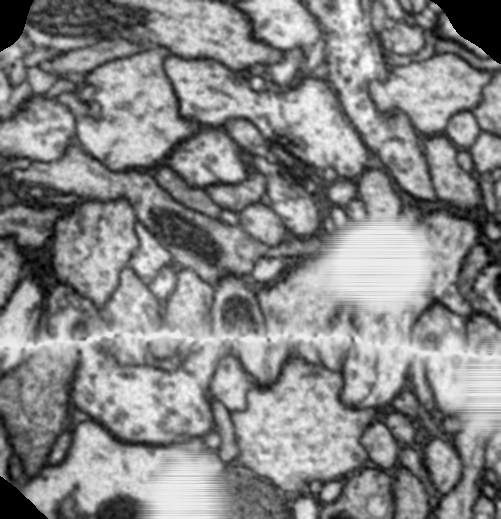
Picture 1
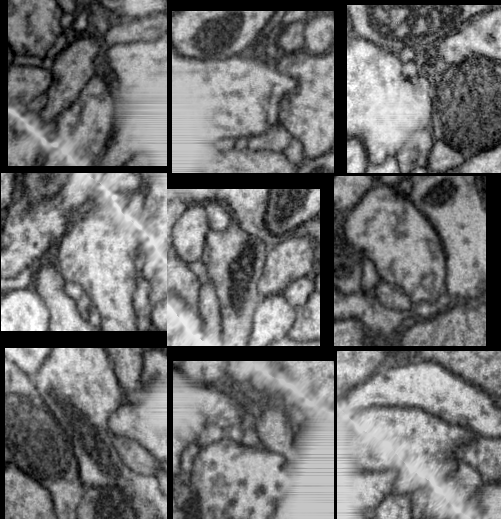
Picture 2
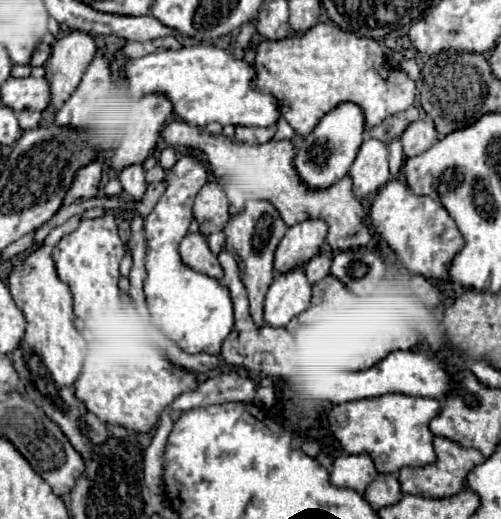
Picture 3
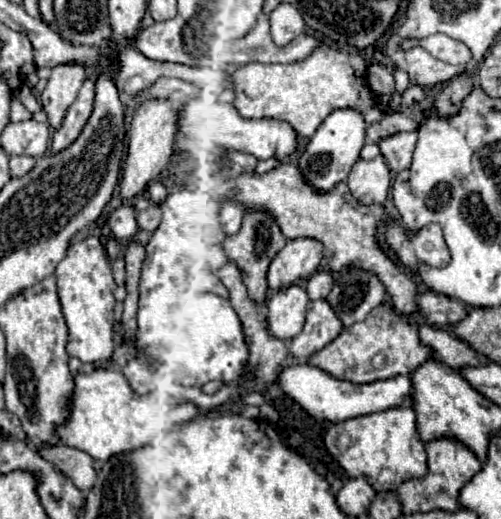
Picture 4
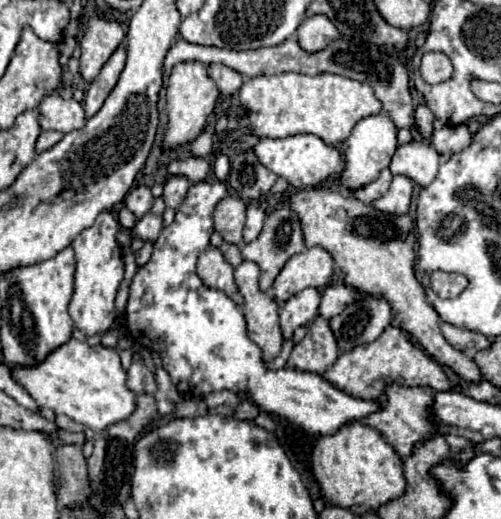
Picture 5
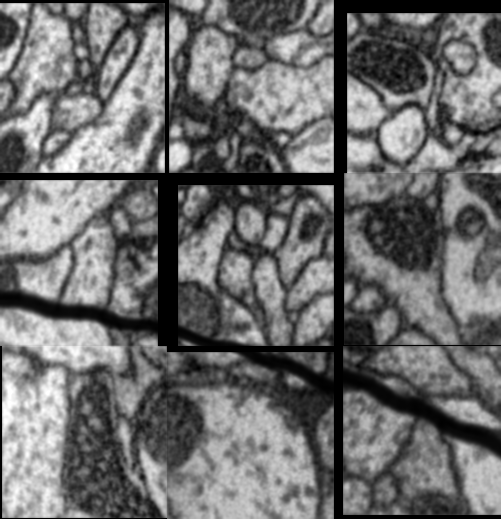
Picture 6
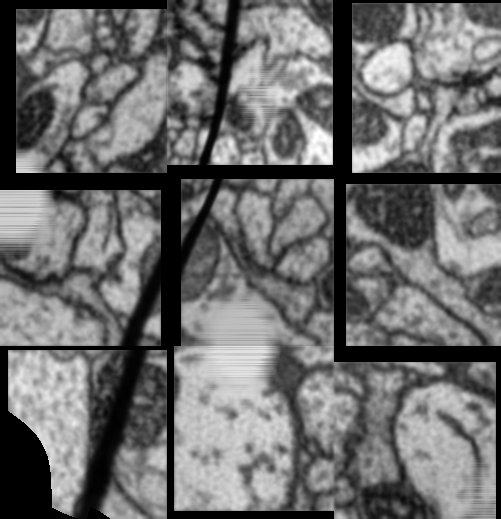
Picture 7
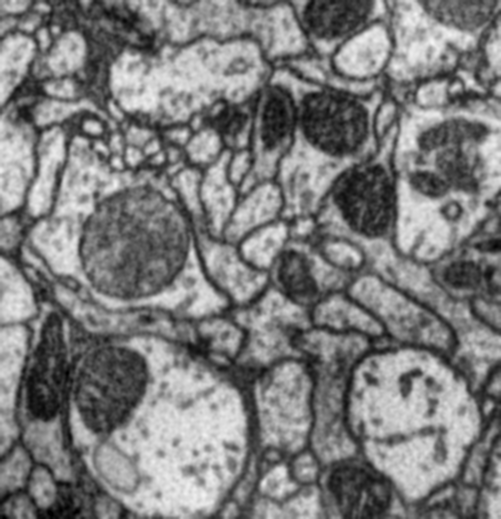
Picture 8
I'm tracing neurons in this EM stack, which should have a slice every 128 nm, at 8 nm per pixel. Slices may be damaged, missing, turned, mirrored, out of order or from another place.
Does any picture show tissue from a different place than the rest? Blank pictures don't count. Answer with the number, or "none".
none

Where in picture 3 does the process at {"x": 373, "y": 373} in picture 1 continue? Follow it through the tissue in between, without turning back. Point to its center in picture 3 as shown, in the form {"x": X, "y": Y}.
{"x": 206, "y": 84}

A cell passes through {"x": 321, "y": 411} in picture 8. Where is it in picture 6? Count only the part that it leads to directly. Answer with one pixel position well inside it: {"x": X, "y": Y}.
{"x": 426, "y": 469}

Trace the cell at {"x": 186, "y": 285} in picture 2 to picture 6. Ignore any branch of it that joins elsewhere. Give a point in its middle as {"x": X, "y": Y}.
{"x": 235, "y": 274}

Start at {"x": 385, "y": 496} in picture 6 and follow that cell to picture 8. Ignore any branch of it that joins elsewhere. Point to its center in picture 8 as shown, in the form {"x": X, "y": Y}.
{"x": 307, "y": 469}

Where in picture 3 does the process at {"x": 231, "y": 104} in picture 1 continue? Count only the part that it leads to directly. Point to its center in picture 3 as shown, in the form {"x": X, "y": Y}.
{"x": 88, "y": 259}

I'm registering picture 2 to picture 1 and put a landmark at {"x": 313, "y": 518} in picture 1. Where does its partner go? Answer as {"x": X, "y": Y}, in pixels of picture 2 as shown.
{"x": 432, "y": 50}

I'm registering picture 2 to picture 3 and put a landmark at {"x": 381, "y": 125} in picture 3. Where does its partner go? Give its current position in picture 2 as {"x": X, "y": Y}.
{"x": 398, "y": 135}

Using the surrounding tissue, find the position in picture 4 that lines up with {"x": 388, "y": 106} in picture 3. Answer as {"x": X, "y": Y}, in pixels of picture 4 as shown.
{"x": 380, "y": 125}

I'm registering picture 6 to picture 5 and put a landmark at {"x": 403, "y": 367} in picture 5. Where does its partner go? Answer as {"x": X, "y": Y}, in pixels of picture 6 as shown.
{"x": 414, "y": 374}

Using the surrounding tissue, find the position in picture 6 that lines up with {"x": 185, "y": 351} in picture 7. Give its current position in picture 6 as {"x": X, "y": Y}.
{"x": 211, "y": 384}

